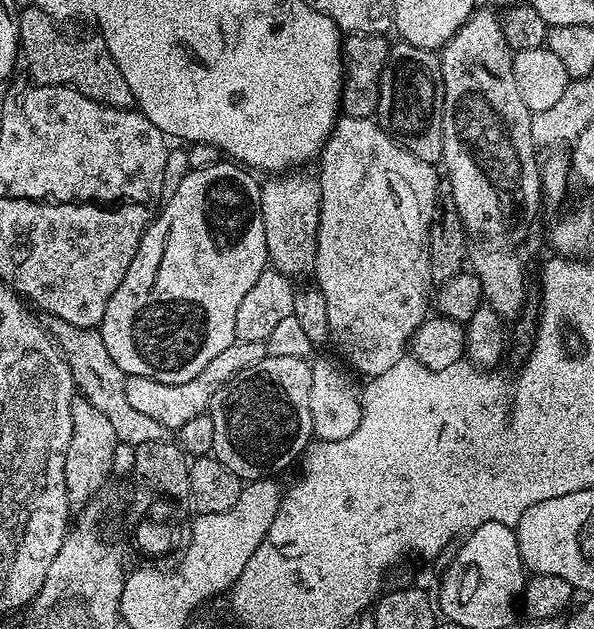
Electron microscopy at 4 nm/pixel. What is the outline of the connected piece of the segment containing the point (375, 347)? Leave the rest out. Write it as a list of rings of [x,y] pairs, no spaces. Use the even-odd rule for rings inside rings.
[[[341,115],[337,124],[333,127],[329,139],[325,142],[325,148],[321,150],[319,164],[321,163],[321,212],[319,213],[319,233],[317,234],[317,256],[313,262],[312,274],[317,275],[315,285],[323,293],[327,301],[327,325],[330,326],[329,338],[332,346],[337,346],[336,354],[358,376],[372,377],[387,373],[391,365],[395,365],[400,359],[406,358],[410,339],[413,338],[415,329],[427,318],[428,309],[431,307],[431,269],[429,268],[429,226],[433,220],[433,210],[437,204],[438,168],[427,161],[419,161],[415,153],[401,146],[397,140],[387,134],[381,124],[373,119],[356,119]]]

